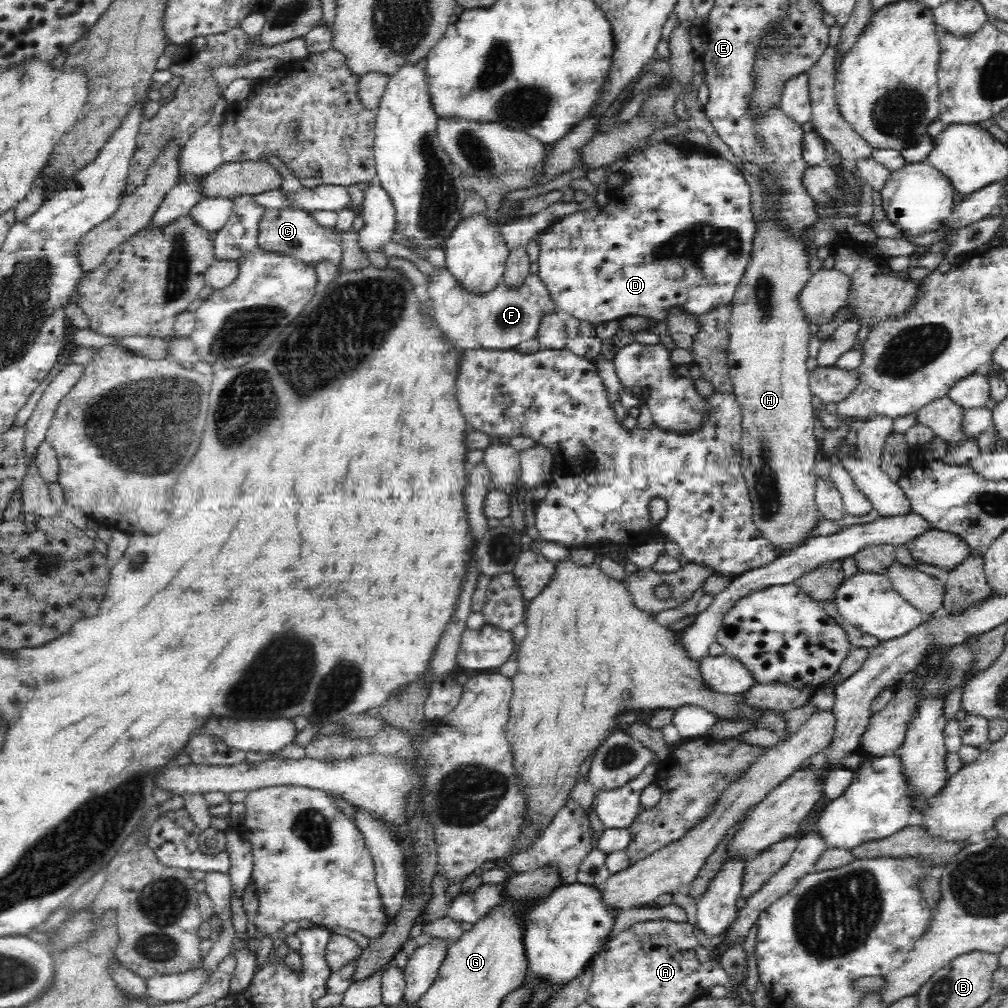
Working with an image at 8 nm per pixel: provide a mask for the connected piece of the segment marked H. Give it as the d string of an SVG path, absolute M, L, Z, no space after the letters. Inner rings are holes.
M776 220L776 224L760 224L758 226L758 232L754 236L754 246L751 252L752 258L748 262L748 268L746 274L744 274L740 285L736 289L735 295L730 302L731 305L731 318L729 322L729 348L727 354L727 363L729 366L729 375L733 384L733 394L736 397L736 401L740 403L740 410L742 413L742 428L743 434L741 435L741 457L742 466L744 471L744 479L746 485L748 485L749 497L752 499L753 504L753 524L756 525L757 530L761 533L761 536L767 538L771 542L772 549L775 550L776 556L778 556L778 550L780 548L792 548L798 549L798 542L805 540L810 536L810 532L814 530L816 526L816 520L818 520L819 510L814 498L814 490L816 487L817 472L814 466L814 460L816 460L816 439L812 433L814 428L814 414L812 413L812 404L810 403L811 388L809 387L809 374L806 362L808 362L808 348L809 341L813 335L813 329L808 324L807 318L804 317L804 311L800 309L800 303L798 302L800 290L804 288L804 284L811 278L811 274L808 270L808 254L806 254L806 248L792 236L784 234L784 230L780 230L780 224Z

